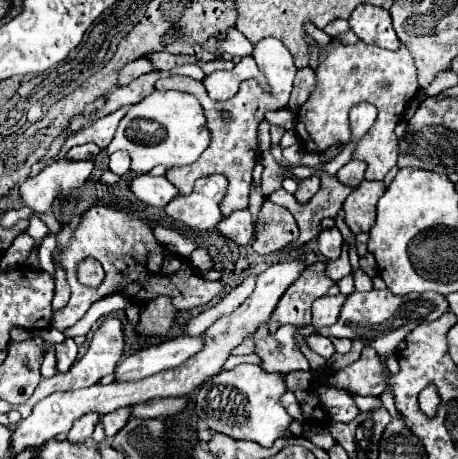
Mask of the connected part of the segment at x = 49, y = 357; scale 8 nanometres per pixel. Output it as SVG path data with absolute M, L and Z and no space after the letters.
M49 345L49 351L45 353L43 357L43 363L41 363L41 375L43 377L53 377L57 373L57 357L55 357L55 347Z

